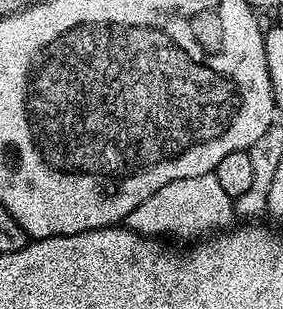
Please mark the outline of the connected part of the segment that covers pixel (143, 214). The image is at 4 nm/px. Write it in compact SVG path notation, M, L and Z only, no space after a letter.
M213 172L200 174L196 178L176 178L176 182L168 182L168 186L160 186L152 198L140 202L132 214L124 221L125 227L141 236L151 238L170 238L175 236L182 242L194 242L211 234L229 229L235 223L234 201L224 194L220 182L216 182Z

